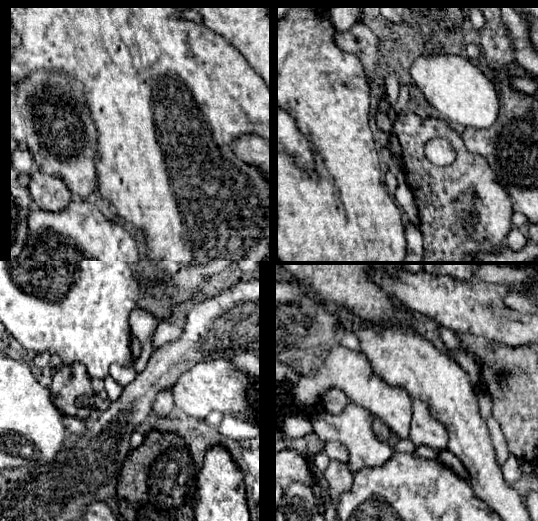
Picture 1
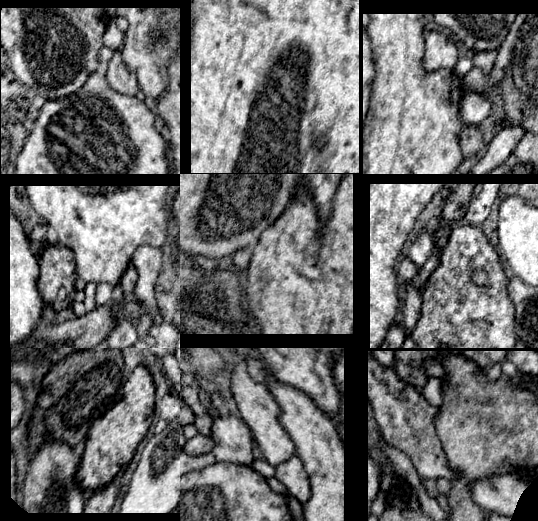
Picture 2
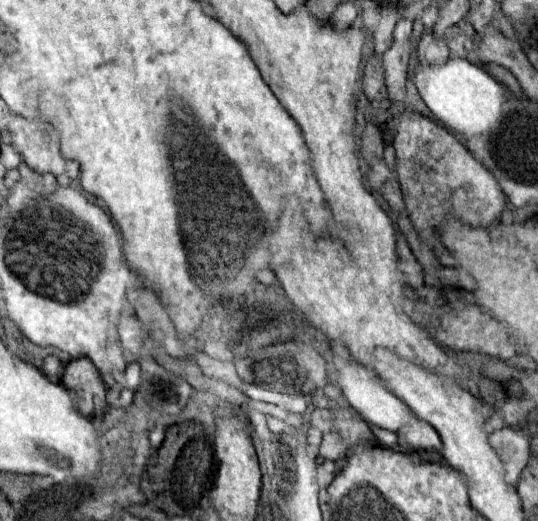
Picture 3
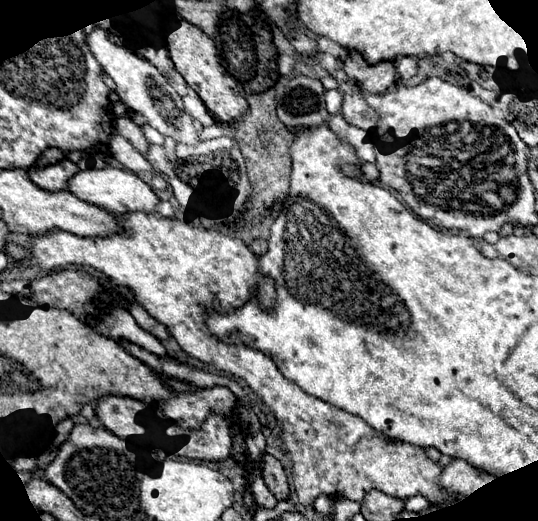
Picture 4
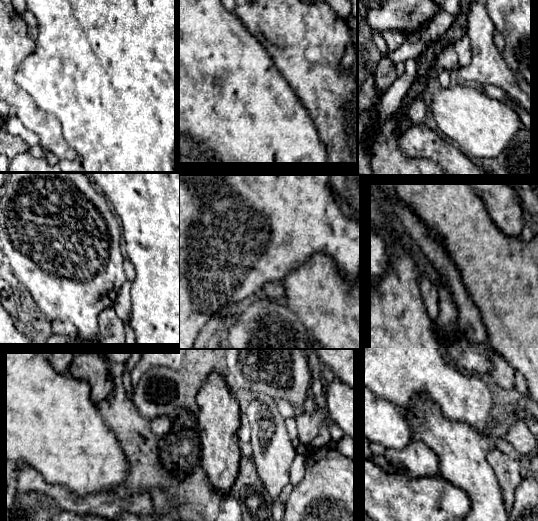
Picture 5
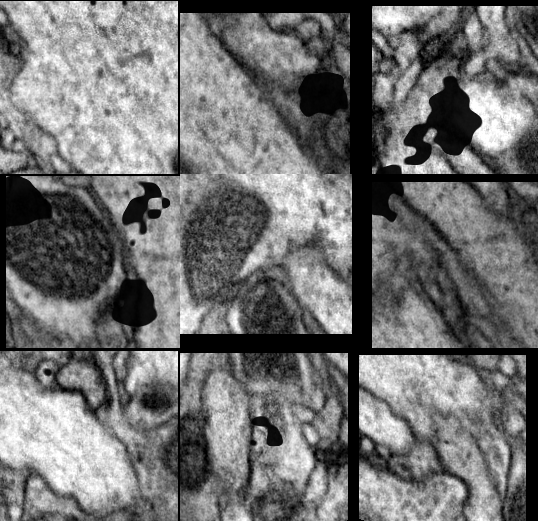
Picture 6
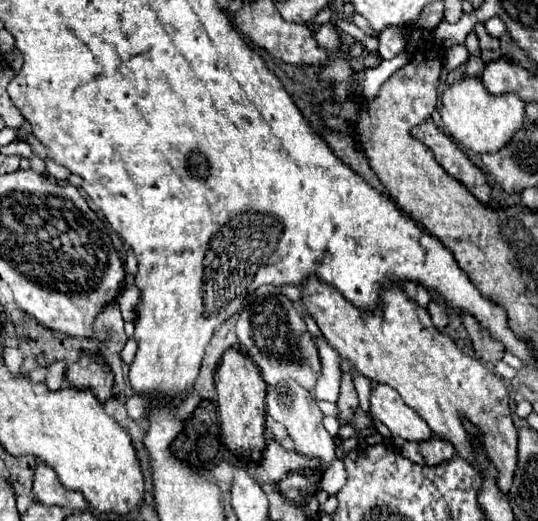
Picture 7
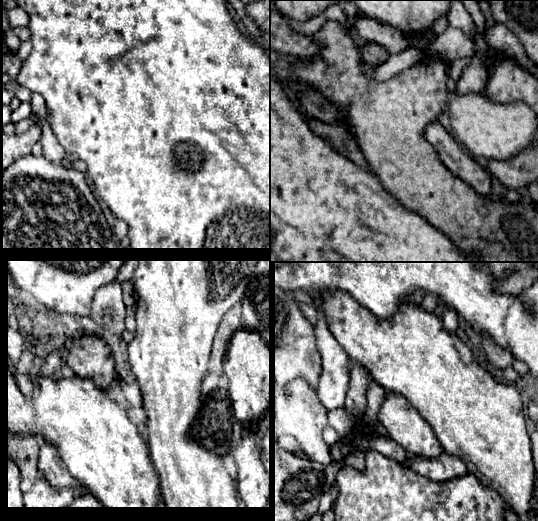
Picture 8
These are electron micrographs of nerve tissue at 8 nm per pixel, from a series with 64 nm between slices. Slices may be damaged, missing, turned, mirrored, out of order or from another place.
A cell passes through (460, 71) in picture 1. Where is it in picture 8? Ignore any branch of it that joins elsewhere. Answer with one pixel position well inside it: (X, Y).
(491, 131)

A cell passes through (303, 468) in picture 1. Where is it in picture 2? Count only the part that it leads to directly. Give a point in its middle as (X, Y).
(171, 408)

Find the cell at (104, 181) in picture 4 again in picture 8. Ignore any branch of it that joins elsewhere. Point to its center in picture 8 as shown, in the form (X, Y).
(412, 431)

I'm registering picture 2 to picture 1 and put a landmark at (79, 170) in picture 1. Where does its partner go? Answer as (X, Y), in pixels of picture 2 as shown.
(157, 78)

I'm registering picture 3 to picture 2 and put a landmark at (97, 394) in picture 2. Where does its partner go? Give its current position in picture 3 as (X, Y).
(196, 473)

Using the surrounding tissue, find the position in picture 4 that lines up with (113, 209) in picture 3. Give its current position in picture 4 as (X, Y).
(430, 232)

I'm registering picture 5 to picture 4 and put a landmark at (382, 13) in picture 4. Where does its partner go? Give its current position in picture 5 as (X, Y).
(45, 422)

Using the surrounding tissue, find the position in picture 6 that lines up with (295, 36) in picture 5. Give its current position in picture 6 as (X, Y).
(270, 62)

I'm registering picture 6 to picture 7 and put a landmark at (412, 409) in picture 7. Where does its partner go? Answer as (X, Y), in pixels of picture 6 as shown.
(399, 421)

